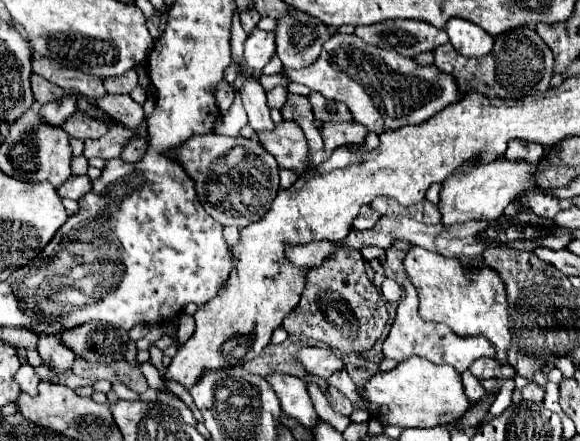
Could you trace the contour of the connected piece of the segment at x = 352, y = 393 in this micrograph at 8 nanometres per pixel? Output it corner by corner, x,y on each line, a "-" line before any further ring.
340,369
332,377
328,377
326,383
330,387
336,387
340,393
344,393
354,403
356,409
368,409
368,403
360,397
360,389
354,385
354,381
348,377
348,373
344,369

